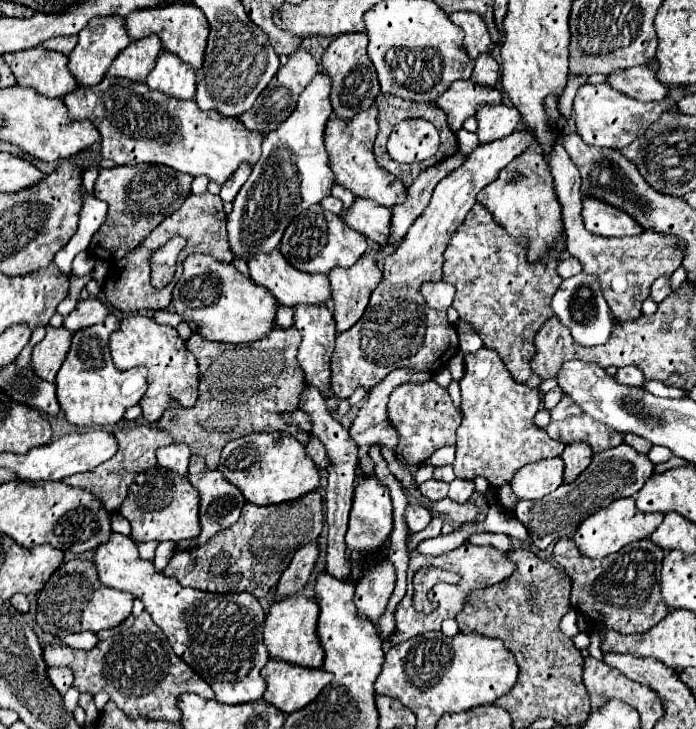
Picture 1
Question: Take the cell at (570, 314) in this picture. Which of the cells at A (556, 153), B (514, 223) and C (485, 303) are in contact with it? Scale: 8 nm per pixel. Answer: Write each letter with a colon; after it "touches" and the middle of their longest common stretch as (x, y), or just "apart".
A: touches (601, 293)
B: apart
C: touches (552, 296)

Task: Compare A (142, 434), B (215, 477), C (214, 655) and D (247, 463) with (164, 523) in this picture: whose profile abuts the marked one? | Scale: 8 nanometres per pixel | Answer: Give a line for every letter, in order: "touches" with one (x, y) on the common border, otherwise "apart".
A: touches (131, 485)
B: touches (198, 511)
C: touches (133, 539)
D: apart

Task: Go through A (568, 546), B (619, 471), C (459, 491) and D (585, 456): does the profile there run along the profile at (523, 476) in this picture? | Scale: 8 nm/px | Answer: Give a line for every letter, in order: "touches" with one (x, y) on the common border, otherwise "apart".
A: apart
B: touches (541, 497)
C: apart
D: touches (563, 469)

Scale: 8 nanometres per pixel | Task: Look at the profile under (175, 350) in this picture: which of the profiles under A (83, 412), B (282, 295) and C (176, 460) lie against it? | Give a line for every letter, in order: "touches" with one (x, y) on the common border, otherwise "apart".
A: touches (127, 369)
B: apart
C: apart

